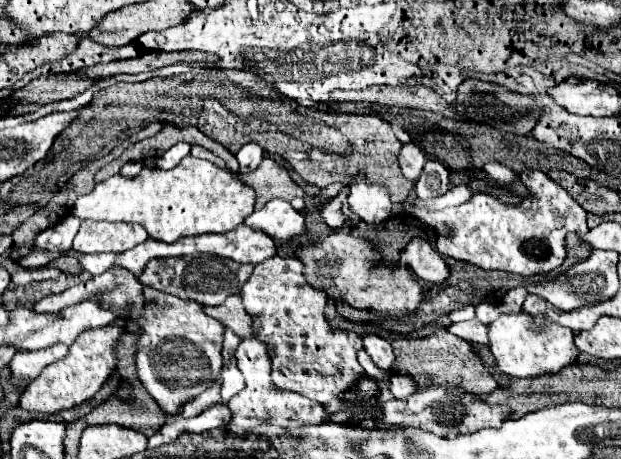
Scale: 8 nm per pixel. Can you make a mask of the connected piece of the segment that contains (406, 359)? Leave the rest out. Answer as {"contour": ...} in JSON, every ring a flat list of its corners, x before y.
{"contour":[[445,328,437,330,431,336,425,338,395,338,393,340,395,348,395,362,393,362,393,372,395,374,405,374,413,376,413,380,419,384,419,376,435,376,443,382,453,382,459,380,461,388,467,388,467,392,473,392,475,396,489,394,497,388,497,382,493,376,483,368,479,356,473,352,469,342,463,338,453,336]]}

